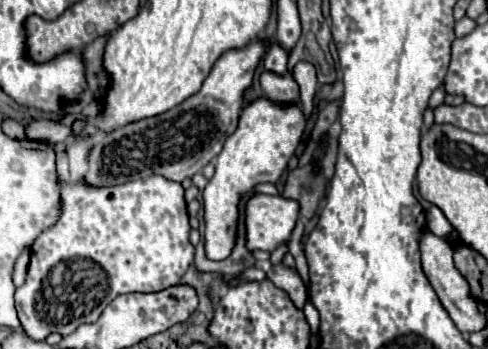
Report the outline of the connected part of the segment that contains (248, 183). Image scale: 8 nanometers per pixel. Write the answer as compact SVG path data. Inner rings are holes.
M262 96L242 108L238 128L226 138L222 152L216 156L216 172L204 188L204 238L206 256L210 260L226 258L234 246L238 200L242 192L252 190L260 182L278 182L300 144L304 128L306 118L300 104L278 104Z

